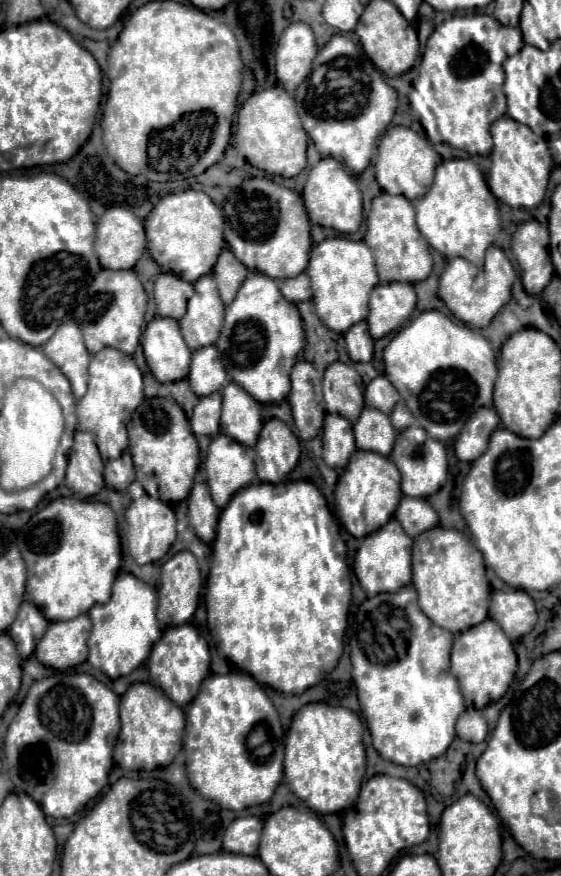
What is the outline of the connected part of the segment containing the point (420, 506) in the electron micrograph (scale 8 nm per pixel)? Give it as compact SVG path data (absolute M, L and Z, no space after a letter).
M402 497L394 519L400 521L402 529L410 537L416 537L438 525L438 513L434 511L434 507L426 499L416 497Z

